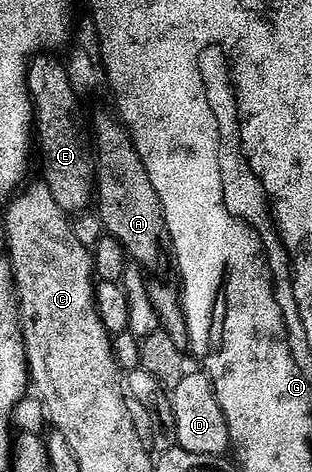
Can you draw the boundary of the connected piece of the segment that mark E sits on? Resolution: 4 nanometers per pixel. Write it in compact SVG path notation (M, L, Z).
M49 53L34 54L25 73L33 105L35 147L41 153L39 175L61 210L79 213L90 206L95 191L95 157L86 124L84 127L81 123L80 100L69 83L64 64L53 57L56 56Z

